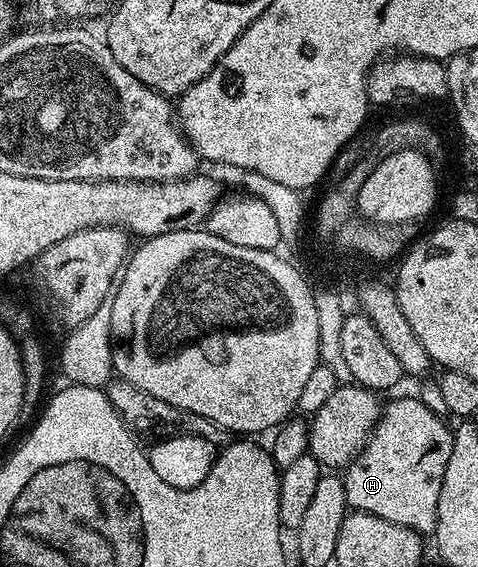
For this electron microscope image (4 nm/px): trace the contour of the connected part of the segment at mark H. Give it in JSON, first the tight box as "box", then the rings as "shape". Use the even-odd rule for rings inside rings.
{"box":[341,399,453,533],"shape":[[[395,399],[380,410],[367,443],[341,475],[351,511],[364,511],[420,533],[434,532],[445,465],[453,453],[452,428],[436,411],[419,399]]]}

